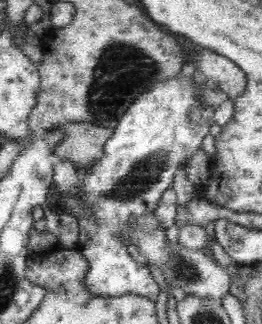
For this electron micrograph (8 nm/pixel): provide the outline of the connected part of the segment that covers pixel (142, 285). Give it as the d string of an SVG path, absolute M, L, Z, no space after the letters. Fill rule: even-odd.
M197 73L194 76L178 74L152 83L132 101L132 104L120 117L110 140L104 146L106 156L102 160L98 160L88 173L82 175L84 191L87 195L86 208L81 208L78 201L62 194L58 204L64 207L68 214L78 219L79 240L76 248L82 251L90 263L90 270L84 281L94 295L98 293L98 295L113 297L122 293L140 293L140 295L156 301L160 287L152 279L148 265L135 261L128 253L127 247L121 244L119 232L130 217L154 213L165 192L172 189L176 172L181 169L185 170L188 162L192 160L192 156L203 148L204 138L210 134L210 126L215 121L215 110L214 106L204 104L202 94L204 94L202 78ZM88 209L96 211L96 214L87 216Z

